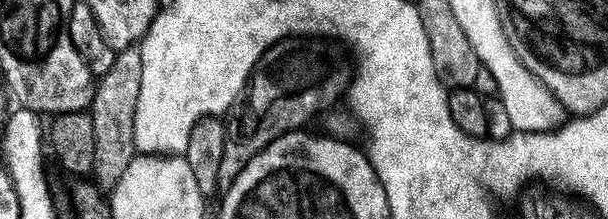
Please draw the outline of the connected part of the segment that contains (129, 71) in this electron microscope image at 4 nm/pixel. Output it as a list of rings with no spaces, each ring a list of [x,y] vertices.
[[[137,45],[129,46],[115,53],[112,68],[104,72],[94,87],[88,113],[92,120],[92,133],[96,142],[96,156],[92,178],[99,187],[112,188],[128,172],[128,164],[136,156],[134,148],[134,117],[136,100],[140,96],[140,72],[144,72],[144,60]]]

